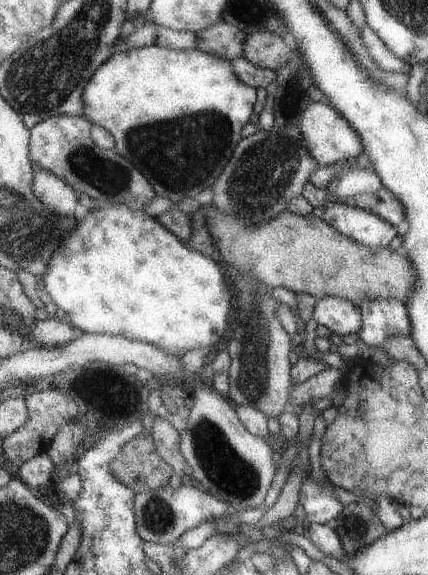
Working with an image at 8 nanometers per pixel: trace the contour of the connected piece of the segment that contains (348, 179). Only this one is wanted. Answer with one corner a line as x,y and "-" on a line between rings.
351,166
332,179
327,188
331,192
331,199
348,202
354,196
377,192
383,185
377,171

